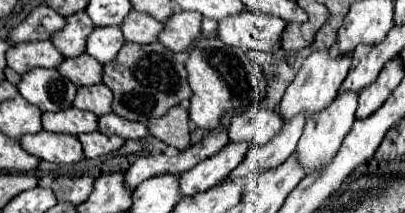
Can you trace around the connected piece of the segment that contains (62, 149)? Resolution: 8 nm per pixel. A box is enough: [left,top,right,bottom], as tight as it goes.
[19,130,83,164]

